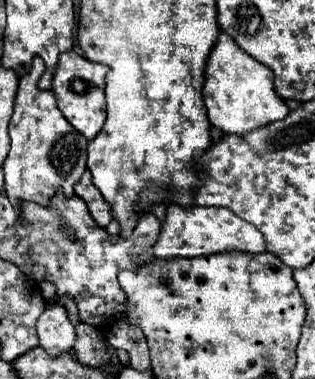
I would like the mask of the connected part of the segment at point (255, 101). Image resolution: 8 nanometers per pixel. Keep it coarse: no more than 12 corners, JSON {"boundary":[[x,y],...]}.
{"boundary":[[220,30],[202,96],[212,126],[246,134],[288,114],[270,68]]}

